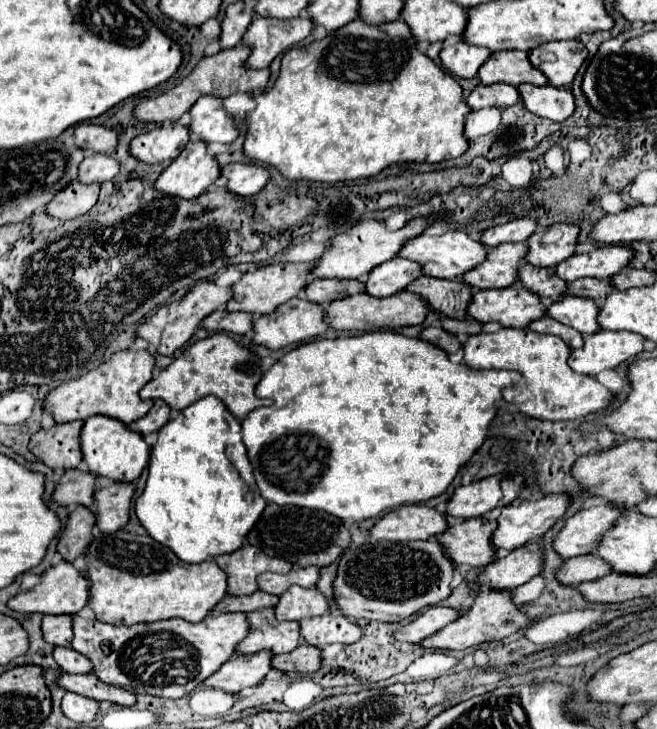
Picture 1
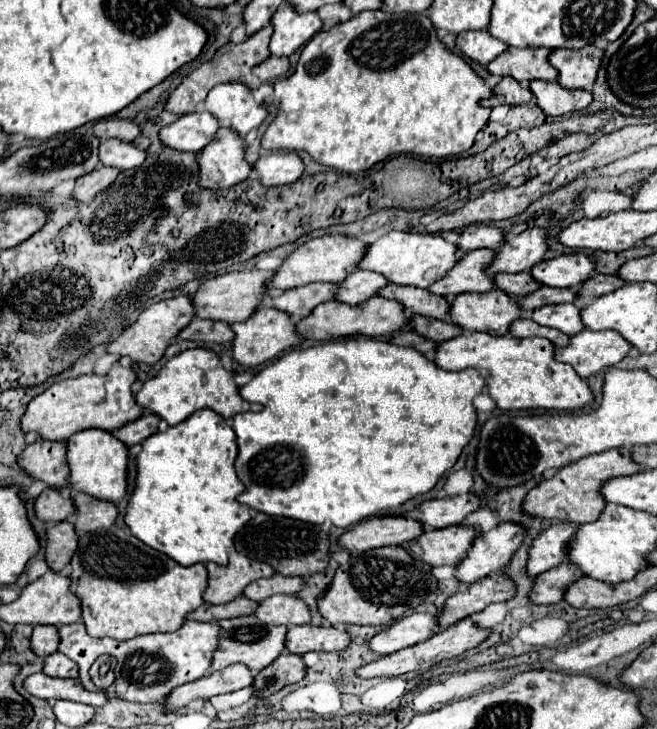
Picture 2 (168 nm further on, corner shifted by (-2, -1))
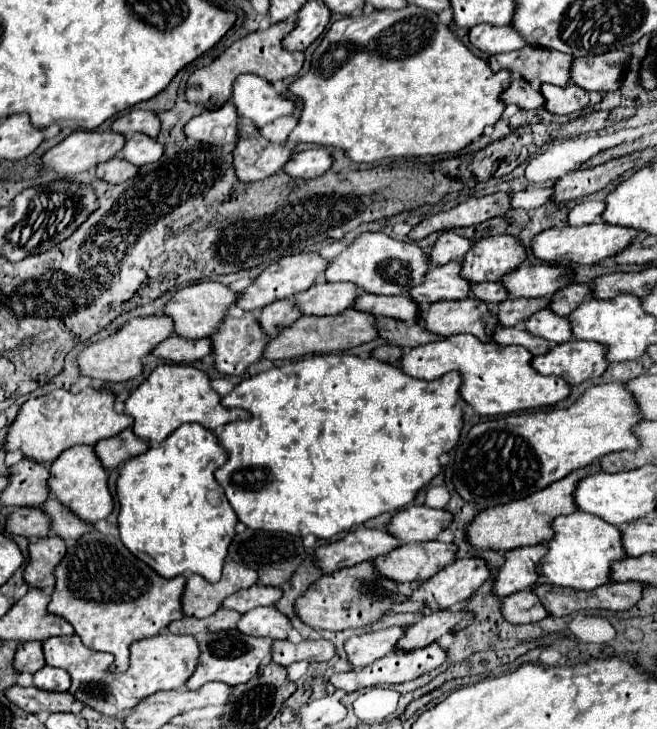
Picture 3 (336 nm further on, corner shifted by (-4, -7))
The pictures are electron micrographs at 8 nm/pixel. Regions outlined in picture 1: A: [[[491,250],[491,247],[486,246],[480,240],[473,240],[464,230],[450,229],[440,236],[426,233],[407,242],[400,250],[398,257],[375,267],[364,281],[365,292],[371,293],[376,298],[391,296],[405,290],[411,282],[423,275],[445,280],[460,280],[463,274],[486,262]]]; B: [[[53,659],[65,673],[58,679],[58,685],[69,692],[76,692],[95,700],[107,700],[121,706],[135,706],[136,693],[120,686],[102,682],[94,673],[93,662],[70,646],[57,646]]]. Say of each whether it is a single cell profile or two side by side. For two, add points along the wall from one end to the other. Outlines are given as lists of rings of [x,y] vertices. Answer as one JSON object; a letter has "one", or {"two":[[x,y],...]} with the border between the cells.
{"A":{"two":[[398,257],[416,261],[422,267],[423,274]]},"B":{"two":[[93,672],[79,673],[65,673]]}}

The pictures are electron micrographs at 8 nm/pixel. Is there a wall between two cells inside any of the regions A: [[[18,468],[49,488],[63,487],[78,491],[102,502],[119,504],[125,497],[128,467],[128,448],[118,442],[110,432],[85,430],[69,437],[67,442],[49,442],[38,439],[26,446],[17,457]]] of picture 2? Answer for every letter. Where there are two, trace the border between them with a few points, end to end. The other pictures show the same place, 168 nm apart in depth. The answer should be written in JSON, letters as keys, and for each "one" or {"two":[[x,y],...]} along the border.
{"A":{"two":[[66,442],[65,481],[67,488]]}}

